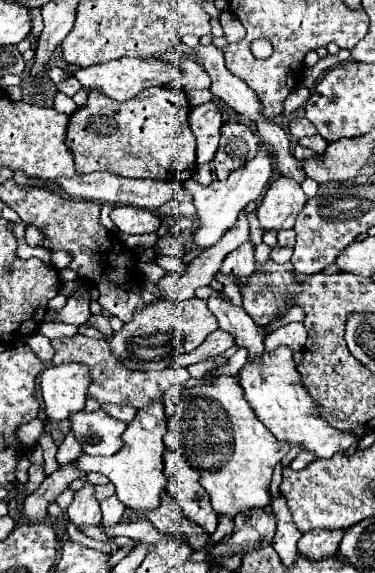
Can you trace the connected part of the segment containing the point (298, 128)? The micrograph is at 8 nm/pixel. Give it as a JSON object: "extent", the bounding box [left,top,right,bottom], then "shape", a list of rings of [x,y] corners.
{"extent":[288,118,318,138],"shape":[[[296,118],[296,120],[292,120],[288,128],[290,128],[290,134],[292,134],[294,138],[304,138],[304,136],[314,136],[314,134],[318,134],[316,128],[314,128],[306,118]]]}

